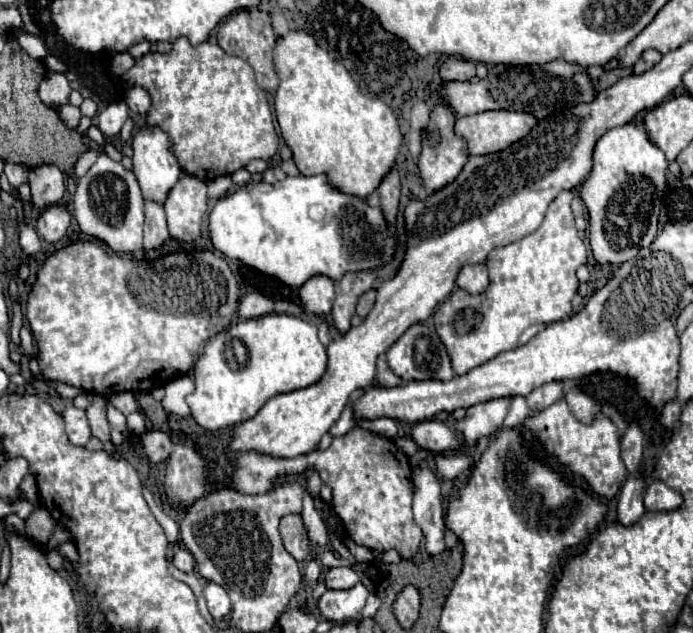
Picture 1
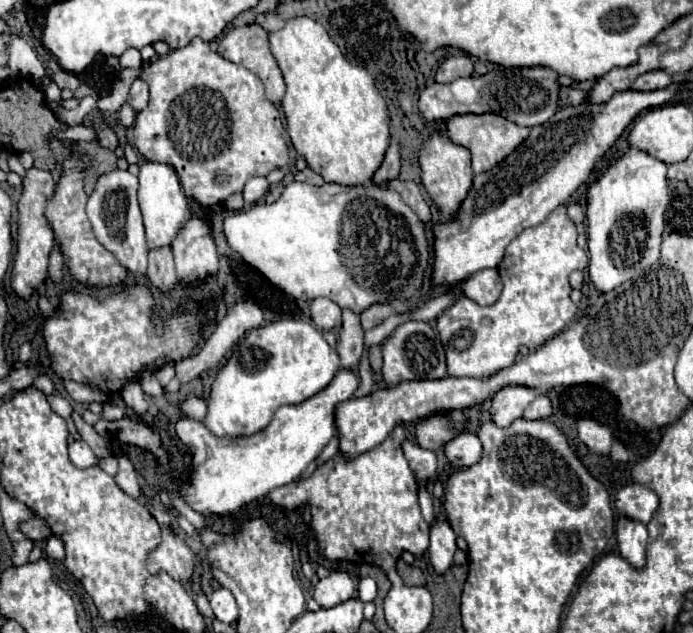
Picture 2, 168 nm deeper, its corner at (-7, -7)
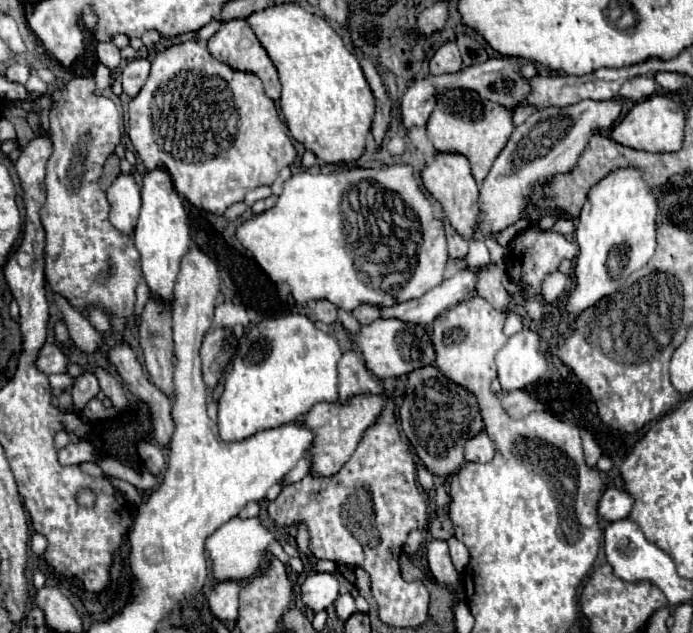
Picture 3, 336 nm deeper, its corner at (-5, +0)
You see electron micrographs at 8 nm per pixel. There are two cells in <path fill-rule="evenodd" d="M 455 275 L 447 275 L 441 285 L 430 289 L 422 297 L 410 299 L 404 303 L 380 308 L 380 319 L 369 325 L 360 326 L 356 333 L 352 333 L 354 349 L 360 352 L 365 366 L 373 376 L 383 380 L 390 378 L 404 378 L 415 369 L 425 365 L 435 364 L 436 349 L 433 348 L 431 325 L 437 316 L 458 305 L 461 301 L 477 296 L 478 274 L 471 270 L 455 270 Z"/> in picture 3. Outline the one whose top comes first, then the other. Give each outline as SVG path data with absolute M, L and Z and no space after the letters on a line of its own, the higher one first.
M468 269L455 270L453 273L455 274L453 277L449 277L450 274L447 275L441 285L434 287L434 289L430 289L430 291L424 293L422 297L416 297L416 299L410 299L410 301L405 301L397 305L381 307L380 318L399 319L400 321L405 321L405 323L414 323L415 325L431 327L436 317L441 315L441 313L458 305L461 301L477 296L476 286L478 274Z
M376 319L369 325L360 326L356 333L352 333L354 349L360 352L365 366L373 376L383 380L390 378L404 378L415 369L425 365L435 364L436 349L433 348L431 329L428 326L405 323L399 319Z

